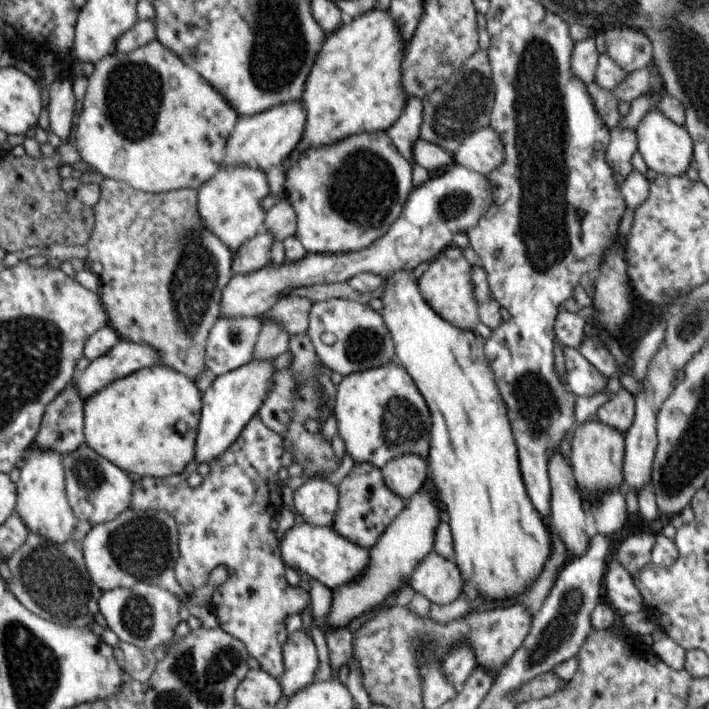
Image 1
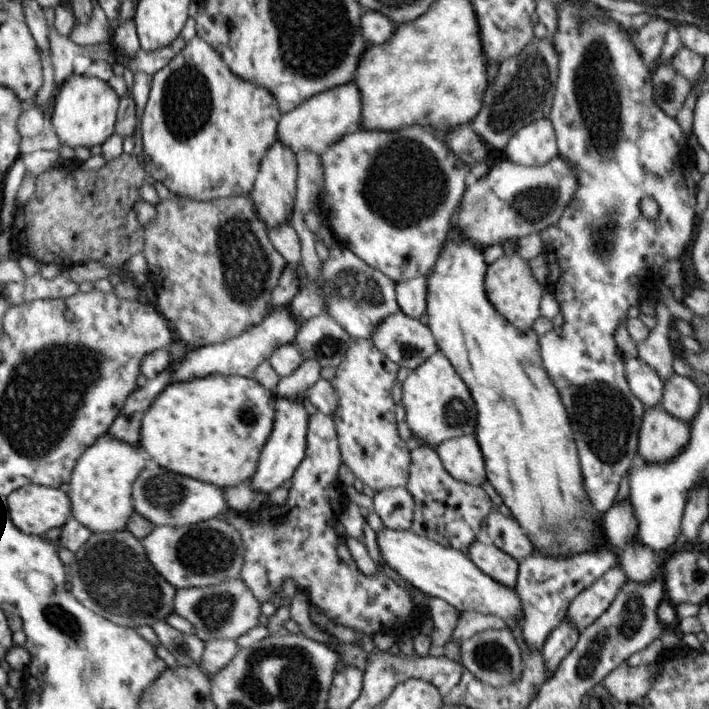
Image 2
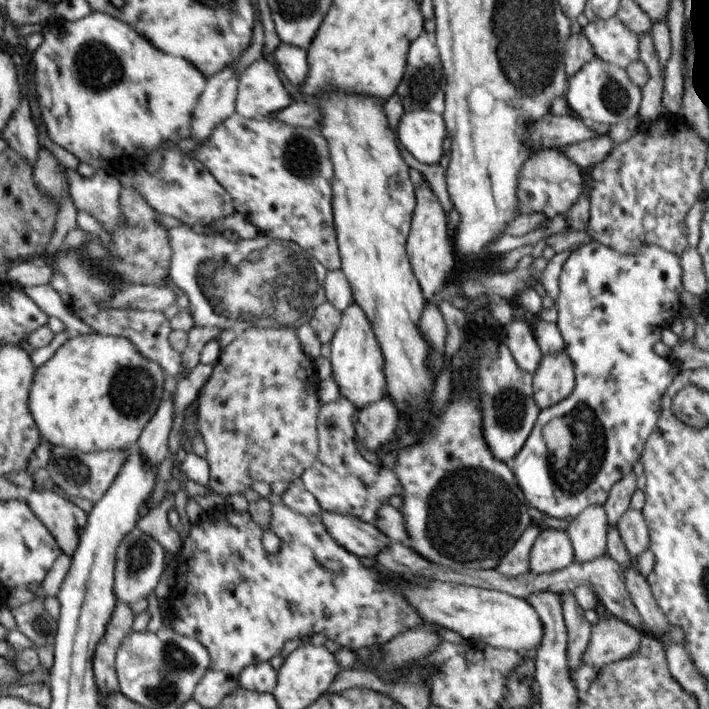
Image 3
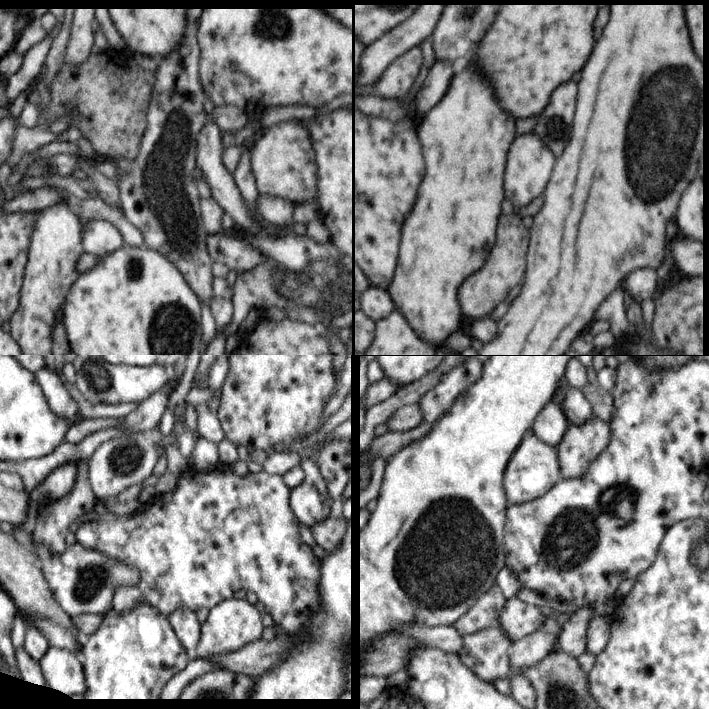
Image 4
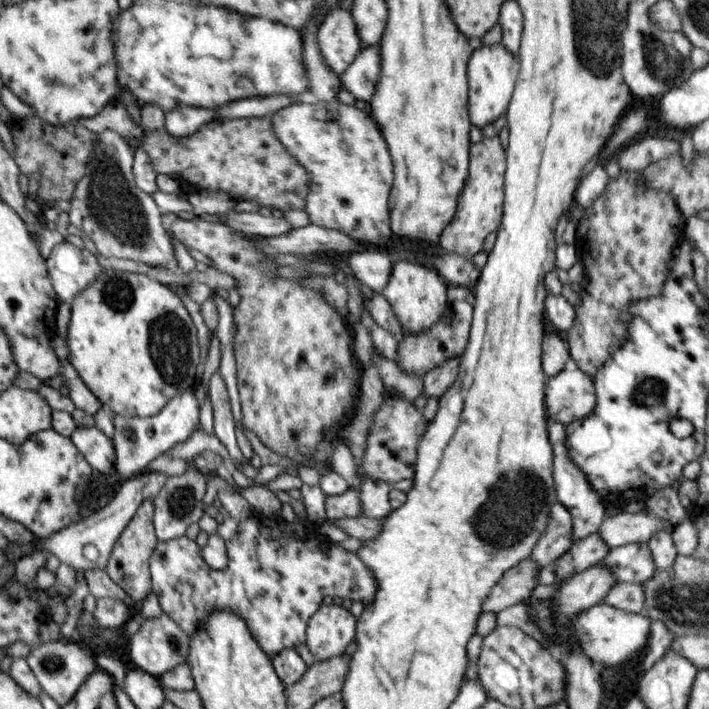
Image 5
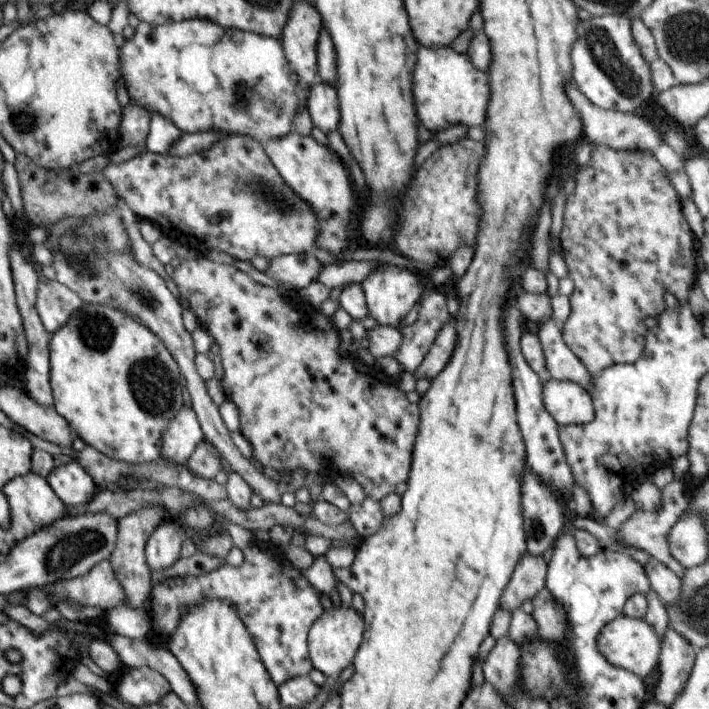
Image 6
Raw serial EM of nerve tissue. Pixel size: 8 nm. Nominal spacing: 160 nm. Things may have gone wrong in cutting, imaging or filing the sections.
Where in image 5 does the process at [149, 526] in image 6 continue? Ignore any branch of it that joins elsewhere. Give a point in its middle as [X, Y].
[129, 567]

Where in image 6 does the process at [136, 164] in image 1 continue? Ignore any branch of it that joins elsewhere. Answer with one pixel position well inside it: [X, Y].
[166, 68]

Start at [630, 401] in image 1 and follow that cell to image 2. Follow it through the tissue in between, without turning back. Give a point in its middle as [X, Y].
[682, 399]

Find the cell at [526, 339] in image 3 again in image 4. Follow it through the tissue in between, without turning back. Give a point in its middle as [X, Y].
[551, 426]

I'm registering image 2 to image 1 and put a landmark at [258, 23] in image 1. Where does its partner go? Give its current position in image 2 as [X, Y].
[298, 26]

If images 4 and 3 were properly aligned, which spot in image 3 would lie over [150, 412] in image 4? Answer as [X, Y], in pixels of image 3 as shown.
[136, 487]

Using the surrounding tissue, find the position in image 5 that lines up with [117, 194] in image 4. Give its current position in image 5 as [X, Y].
[82, 240]

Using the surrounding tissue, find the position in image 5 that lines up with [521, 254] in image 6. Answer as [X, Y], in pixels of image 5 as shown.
[531, 246]

